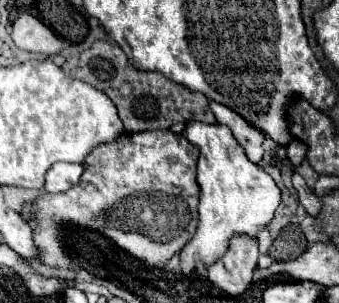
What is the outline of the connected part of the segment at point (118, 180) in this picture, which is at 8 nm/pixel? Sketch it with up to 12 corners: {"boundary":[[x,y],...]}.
{"boundary":[[170,129],[94,147],[22,205],[38,259],[62,223],[164,267],[198,225],[198,147]]}

